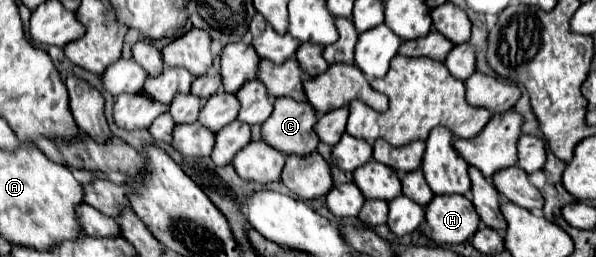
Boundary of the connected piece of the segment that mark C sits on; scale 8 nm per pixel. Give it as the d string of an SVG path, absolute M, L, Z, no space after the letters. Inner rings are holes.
M275 98L271 116L261 124L261 138L283 156L307 156L317 150L319 138L313 130L317 112L307 102Z

